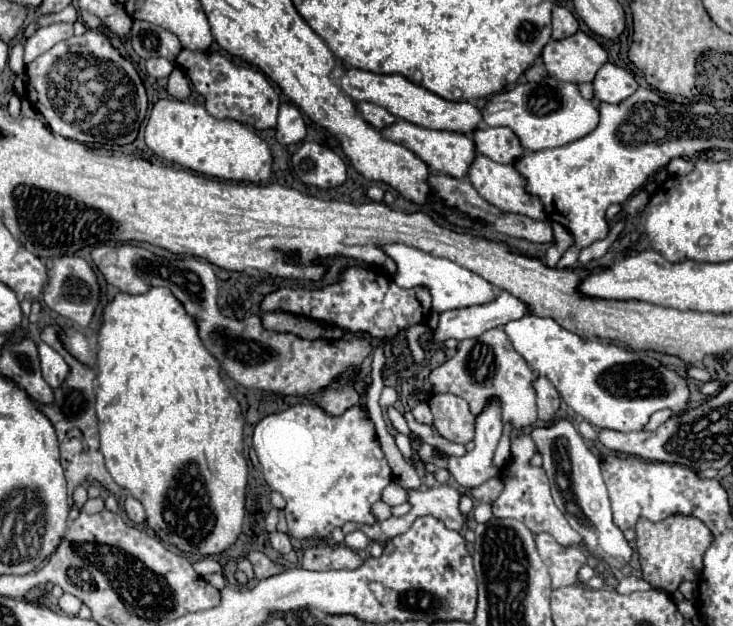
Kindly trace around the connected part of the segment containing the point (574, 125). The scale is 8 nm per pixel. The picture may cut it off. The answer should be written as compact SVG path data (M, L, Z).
M544 78L536 84L518 84L512 90L494 94L482 108L482 120L488 126L510 128L526 152L536 152L544 148L556 148L570 144L598 126L598 110L590 100L584 100L576 84Z

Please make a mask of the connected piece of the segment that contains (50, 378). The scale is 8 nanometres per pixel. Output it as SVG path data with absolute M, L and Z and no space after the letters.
M38 342L38 356L40 356L40 370L44 380L52 388L58 388L68 374L68 364L62 360L62 356L56 350L52 350L44 342Z

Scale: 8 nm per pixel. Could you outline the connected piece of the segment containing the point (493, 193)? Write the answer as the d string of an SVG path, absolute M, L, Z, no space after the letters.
M476 154L476 158L472 160L470 168L468 168L468 180L472 182L472 186L476 188L476 192L490 202L492 206L500 208L502 212L514 212L514 214L524 214L532 220L546 220L546 214L542 210L542 204L536 196L526 194L524 190L524 178L516 172L516 168L512 164L498 164L482 154Z

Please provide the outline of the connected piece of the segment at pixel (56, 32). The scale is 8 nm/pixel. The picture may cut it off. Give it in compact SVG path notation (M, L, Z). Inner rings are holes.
M50 24L50 26L40 26L26 42L26 54L24 62L32 62L46 50L50 50L56 42L66 40L72 36L72 24Z

